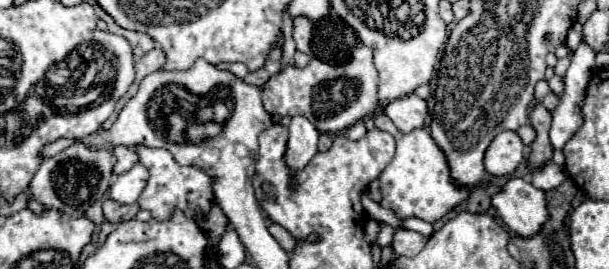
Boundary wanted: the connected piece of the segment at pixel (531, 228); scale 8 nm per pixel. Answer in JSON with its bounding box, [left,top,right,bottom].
[492,178,550,238]

